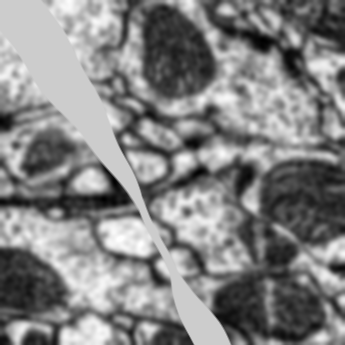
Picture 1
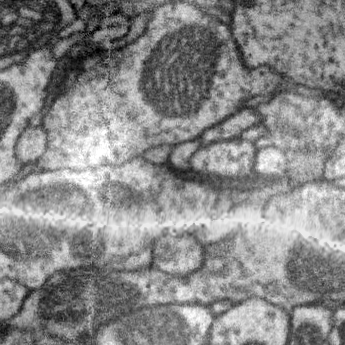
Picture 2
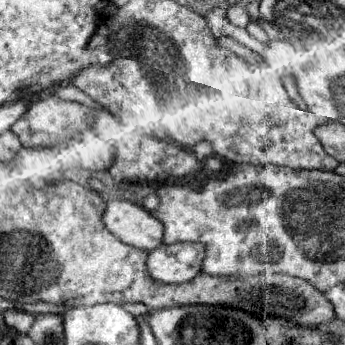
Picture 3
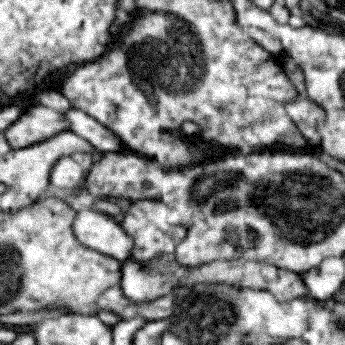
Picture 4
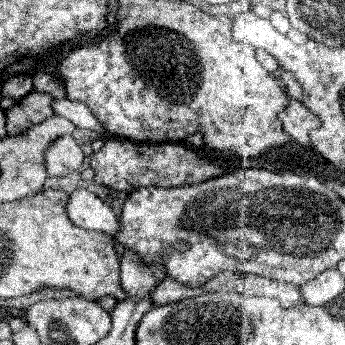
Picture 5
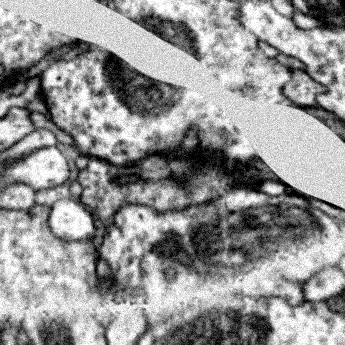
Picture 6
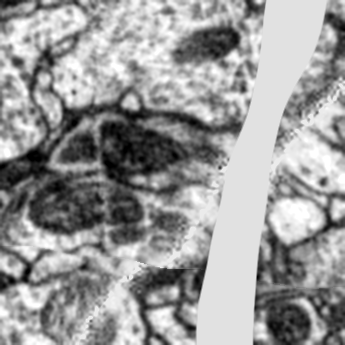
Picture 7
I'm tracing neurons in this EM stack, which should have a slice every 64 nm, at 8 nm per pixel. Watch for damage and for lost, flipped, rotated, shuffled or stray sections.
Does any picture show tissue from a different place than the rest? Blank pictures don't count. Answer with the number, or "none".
none

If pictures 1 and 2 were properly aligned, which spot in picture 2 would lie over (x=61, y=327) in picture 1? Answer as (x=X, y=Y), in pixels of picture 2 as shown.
(x=283, y=313)

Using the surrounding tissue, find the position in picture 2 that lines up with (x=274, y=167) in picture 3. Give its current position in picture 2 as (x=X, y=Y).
(x=101, y=167)

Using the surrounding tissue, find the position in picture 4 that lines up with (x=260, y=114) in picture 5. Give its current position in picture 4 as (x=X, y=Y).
(x=260, y=100)

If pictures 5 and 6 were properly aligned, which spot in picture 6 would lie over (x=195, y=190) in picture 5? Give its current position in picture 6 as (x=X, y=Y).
(x=178, y=211)

